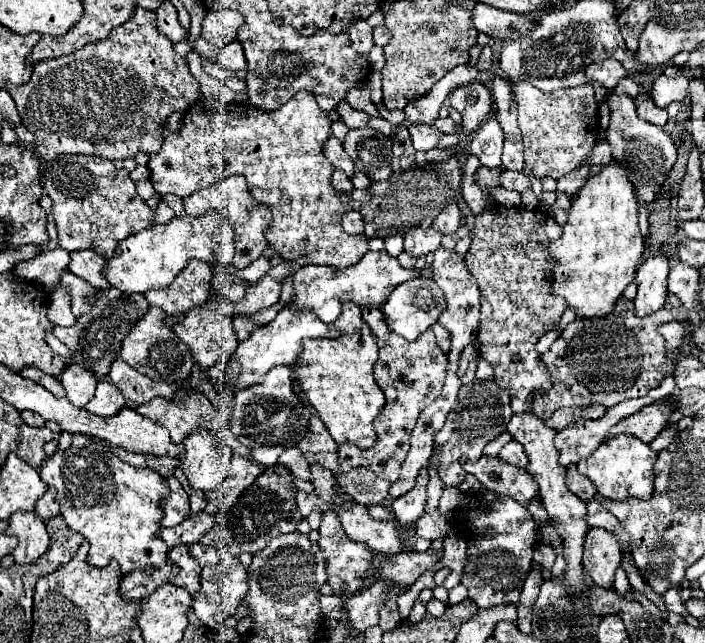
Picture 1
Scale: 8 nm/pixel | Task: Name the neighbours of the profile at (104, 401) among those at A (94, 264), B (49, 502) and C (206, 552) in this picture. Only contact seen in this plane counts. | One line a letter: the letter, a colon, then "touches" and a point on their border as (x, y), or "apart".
A: apart
B: apart
C: apart

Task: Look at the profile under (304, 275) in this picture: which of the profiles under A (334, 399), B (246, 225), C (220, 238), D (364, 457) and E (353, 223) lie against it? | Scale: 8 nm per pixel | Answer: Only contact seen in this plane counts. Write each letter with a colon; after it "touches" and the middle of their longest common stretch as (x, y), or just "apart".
A: touches (343, 306)
B: apart
C: apart
D: touches (372, 306)
E: apart

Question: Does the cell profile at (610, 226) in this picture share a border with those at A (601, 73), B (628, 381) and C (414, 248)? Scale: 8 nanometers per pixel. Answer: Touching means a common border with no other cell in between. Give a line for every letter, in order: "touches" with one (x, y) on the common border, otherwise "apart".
A: apart
B: touches (602, 315)
C: apart

